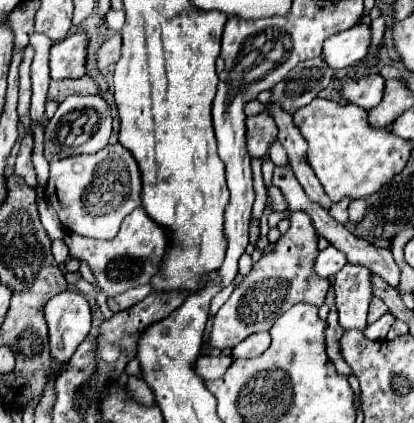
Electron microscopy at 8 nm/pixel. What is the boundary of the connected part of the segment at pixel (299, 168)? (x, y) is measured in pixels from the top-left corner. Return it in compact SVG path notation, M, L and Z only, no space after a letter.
M269 103L267 111L273 115L277 127L279 127L279 143L283 145L283 149L289 155L289 165L295 173L295 177L299 179L301 187L307 191L307 197L313 199L315 203L323 205L323 209L331 209L331 199L327 197L327 193L323 191L319 179L315 177L313 169L307 163L307 141L305 137L299 133L297 125L293 123L291 113L283 111L283 107L279 103Z

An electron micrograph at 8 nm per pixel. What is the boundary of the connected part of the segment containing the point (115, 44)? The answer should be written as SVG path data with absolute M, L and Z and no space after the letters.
M113 35L111 39L107 39L101 49L99 49L99 71L109 71L111 67L115 67L115 61L119 61L121 57L121 35Z

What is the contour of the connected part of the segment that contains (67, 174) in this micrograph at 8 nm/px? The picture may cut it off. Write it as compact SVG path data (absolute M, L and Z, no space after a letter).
M121 143L107 145L93 155L73 155L49 163L51 177L45 197L59 215L63 227L93 239L113 239L121 221L141 205L141 173L135 157Z

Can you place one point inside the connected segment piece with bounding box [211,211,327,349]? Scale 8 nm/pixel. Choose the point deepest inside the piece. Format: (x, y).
(254, 305)

